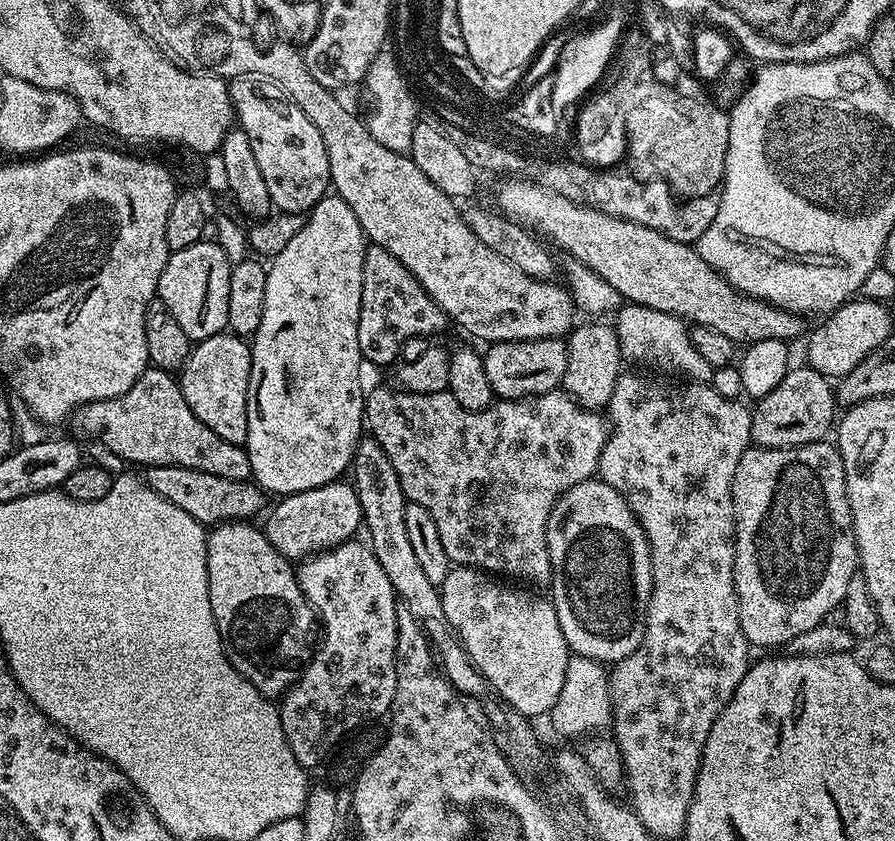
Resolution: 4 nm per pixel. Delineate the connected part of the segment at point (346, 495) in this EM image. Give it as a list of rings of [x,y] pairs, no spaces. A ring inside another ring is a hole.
[[[333,482],[314,490],[302,490],[293,496],[277,499],[275,503],[268,521],[262,524],[262,530],[270,546],[293,562],[345,544],[362,528],[362,506],[355,488],[348,482]]]

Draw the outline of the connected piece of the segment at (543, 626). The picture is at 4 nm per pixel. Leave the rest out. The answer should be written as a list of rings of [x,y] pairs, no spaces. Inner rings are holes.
[[[453,567],[446,574],[444,581],[438,586],[442,598],[442,610],[446,610],[446,618],[450,626],[460,635],[464,649],[475,662],[476,669],[481,672],[487,687],[493,688],[495,695],[503,703],[529,718],[537,718],[551,713],[554,702],[558,702],[558,694],[562,690],[562,681],[566,679],[569,651],[566,638],[562,634],[562,626],[558,626],[558,614],[551,599],[531,596],[523,592],[523,587],[507,588],[507,583],[493,578],[479,568]]]

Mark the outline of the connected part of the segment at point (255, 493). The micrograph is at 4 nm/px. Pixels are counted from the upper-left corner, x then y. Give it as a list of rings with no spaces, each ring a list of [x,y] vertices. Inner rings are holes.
[[[182,466],[145,467],[142,478],[150,490],[154,490],[154,494],[162,494],[166,502],[174,502],[174,506],[186,510],[190,518],[205,526],[233,520],[247,521],[263,506],[266,499],[265,493],[248,480],[218,478],[214,474],[202,474],[202,470],[186,470]]]

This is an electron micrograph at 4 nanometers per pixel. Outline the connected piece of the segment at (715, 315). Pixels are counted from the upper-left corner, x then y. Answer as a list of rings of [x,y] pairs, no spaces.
[[[528,178],[505,180],[508,181],[496,192],[495,207],[514,222],[523,224],[529,230],[535,230],[545,241],[553,240],[562,251],[569,252],[568,256],[573,261],[585,264],[600,274],[606,282],[610,282],[610,285],[618,290],[618,294],[623,296],[627,303],[650,306],[650,310],[662,310],[666,314],[674,314],[693,325],[710,326],[710,330],[719,330],[722,334],[726,334],[726,338],[736,341],[740,346],[763,340],[789,342],[788,340],[794,339],[795,336],[805,335],[806,327],[804,328],[803,322],[800,321],[803,319],[797,313],[767,304],[764,300],[748,296],[730,286],[730,282],[726,282],[724,276],[717,274],[702,259],[693,245],[666,238],[666,234],[658,234],[658,230],[650,230],[641,224],[614,218],[610,214],[602,214],[596,208],[587,207],[575,199],[572,201],[570,197],[563,196],[552,188],[531,184]]]

